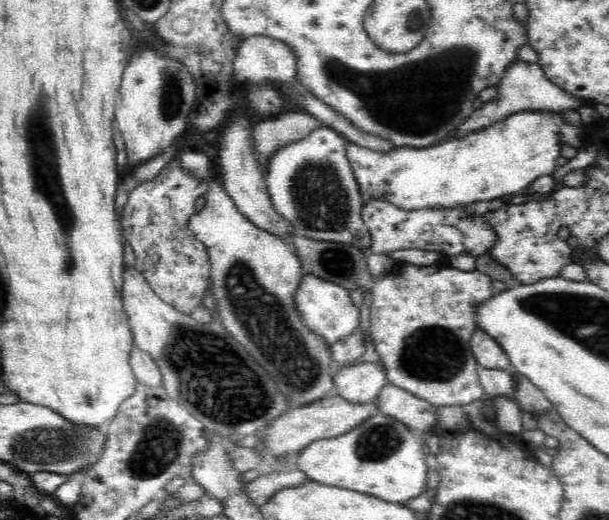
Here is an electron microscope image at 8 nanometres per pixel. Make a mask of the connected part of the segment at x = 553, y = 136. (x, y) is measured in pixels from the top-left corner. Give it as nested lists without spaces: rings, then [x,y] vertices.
[[[521,110],[478,133],[426,150],[395,148],[388,153],[346,144],[346,157],[360,186],[363,202],[384,199],[404,210],[458,206],[521,193],[542,176],[552,177],[561,146],[584,146],[586,126],[569,124],[558,111]]]

